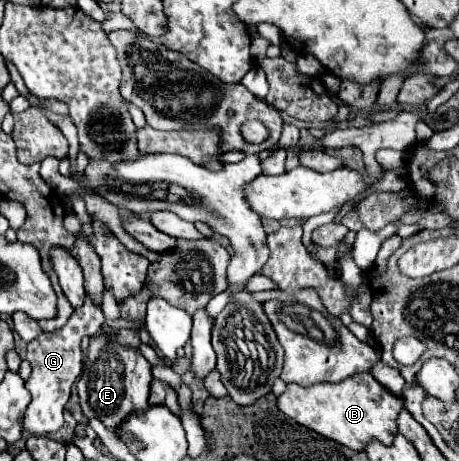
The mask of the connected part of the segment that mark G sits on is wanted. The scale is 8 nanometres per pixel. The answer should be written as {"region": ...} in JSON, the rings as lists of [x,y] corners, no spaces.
{"region":[[[84,298],[84,304],[72,312],[70,320],[62,328],[58,328],[54,332],[44,332],[28,344],[28,362],[32,366],[32,374],[26,380],[26,388],[30,390],[32,400],[22,418],[24,430],[28,434],[48,436],[48,434],[58,432],[64,426],[64,406],[70,398],[70,388],[72,388],[74,380],[82,372],[80,340],[84,336],[94,336],[104,320],[106,318],[102,314],[102,308],[94,306],[94,302],[90,302],[90,298]]]}

